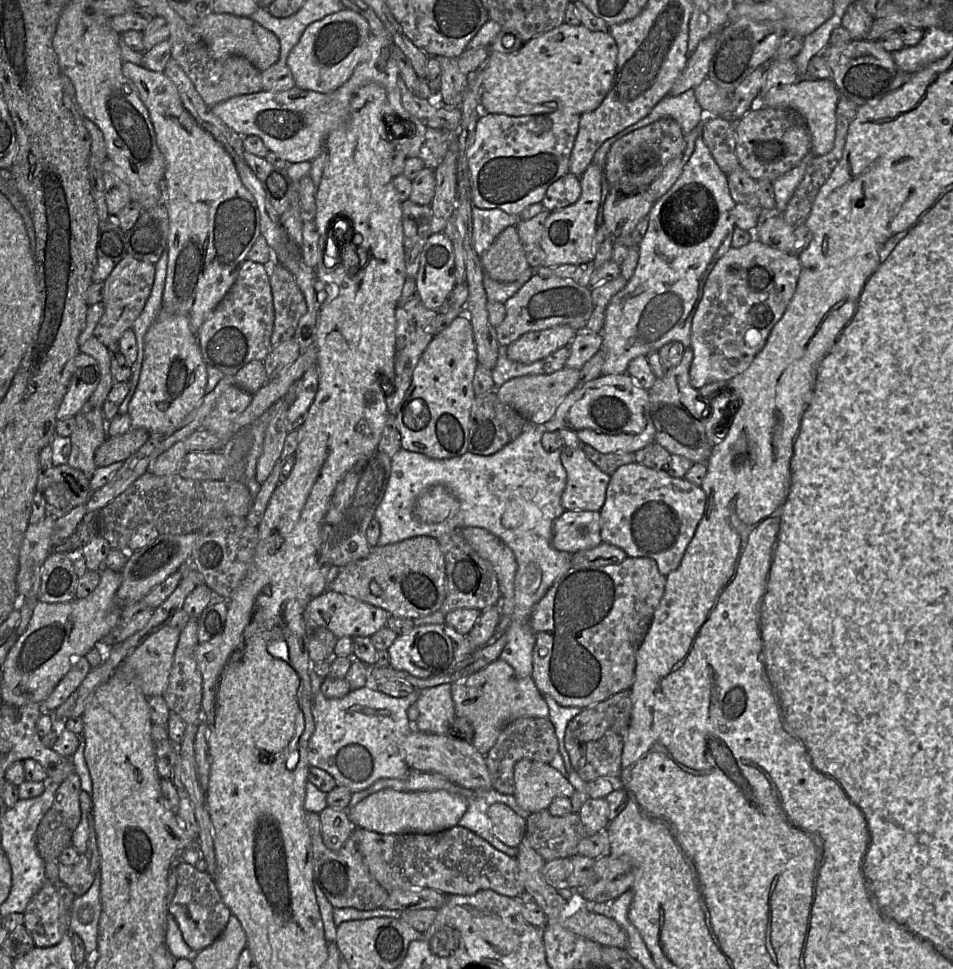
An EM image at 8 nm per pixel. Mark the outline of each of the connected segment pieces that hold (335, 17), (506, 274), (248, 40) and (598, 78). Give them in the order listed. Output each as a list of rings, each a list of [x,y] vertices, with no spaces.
[[[344,8],[311,23],[287,58],[295,87],[318,93],[331,93],[341,87],[355,68],[368,59],[369,24],[359,13]]]
[[[509,226],[480,257],[484,272],[503,283],[516,281],[529,265],[516,226]]]
[[[211,13],[198,24],[191,26],[205,43],[215,59],[238,55],[246,58],[260,72],[275,64],[280,57],[280,42],[277,36],[250,17]]]
[[[562,23],[524,43],[513,53],[490,53],[482,66],[480,109],[491,114],[528,116],[572,108],[582,115],[596,110],[609,92],[618,48],[608,32],[591,31],[582,23]]]

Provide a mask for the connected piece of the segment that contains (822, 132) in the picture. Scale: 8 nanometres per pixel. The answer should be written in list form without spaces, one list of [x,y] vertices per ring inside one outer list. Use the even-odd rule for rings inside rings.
[[[831,79],[801,80],[769,92],[759,94],[758,102],[753,105],[759,108],[788,108],[798,112],[804,119],[811,136],[811,153],[815,157],[827,154],[834,145],[836,128],[836,108],[840,92]]]

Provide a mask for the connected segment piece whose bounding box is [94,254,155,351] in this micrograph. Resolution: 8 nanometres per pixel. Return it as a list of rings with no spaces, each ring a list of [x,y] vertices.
[[[127,254],[112,270],[104,281],[105,294],[103,298],[104,314],[94,329],[94,336],[102,342],[109,351],[119,351],[118,343],[123,333],[132,329],[135,320],[143,311],[151,294],[155,279],[155,264],[138,260]]]

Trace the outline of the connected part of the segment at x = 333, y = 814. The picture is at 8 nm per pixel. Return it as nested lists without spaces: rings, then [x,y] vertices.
[[[327,806],[319,816],[324,845],[330,850],[340,849],[356,827],[350,820],[347,810]]]

